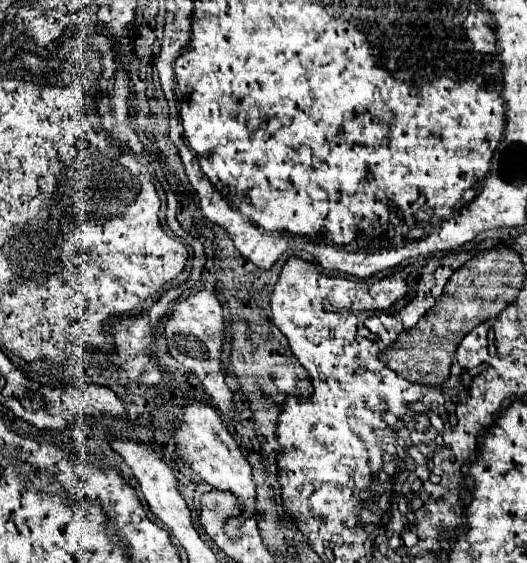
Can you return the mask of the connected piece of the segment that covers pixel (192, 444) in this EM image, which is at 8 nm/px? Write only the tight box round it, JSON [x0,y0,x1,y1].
[173,403,257,540]

